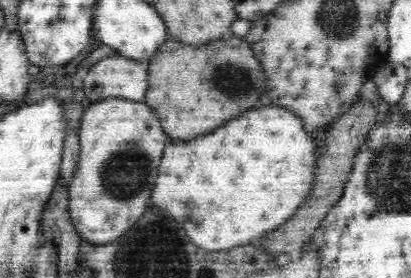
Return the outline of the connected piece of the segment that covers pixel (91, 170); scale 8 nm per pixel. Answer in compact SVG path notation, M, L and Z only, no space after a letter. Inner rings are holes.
M121 97L101 99L91 108L87 108L77 136L81 138L79 163L75 177L68 186L71 222L81 240L85 239L97 245L107 244L123 236L125 230L129 230L131 226L139 222L139 218L150 206L155 185L158 184L157 170L162 161L163 148L169 142L169 138L167 134L163 134L163 126L155 122L155 114L147 110L147 104L139 104Z

